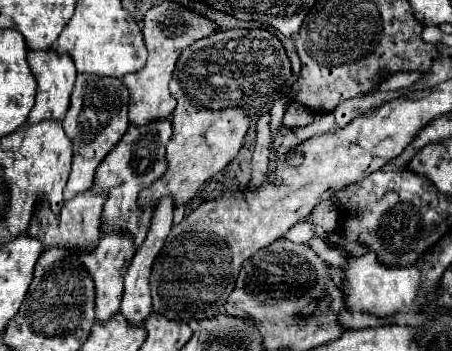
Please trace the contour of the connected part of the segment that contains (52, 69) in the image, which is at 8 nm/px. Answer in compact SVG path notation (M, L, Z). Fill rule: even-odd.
M39 50L39 52L29 52L27 54L27 64L37 80L37 96L35 96L35 106L27 118L27 122L43 122L43 120L65 120L65 114L69 110L69 98L71 90L77 78L77 70L73 70L73 62L65 58L65 54L57 54L53 50Z

